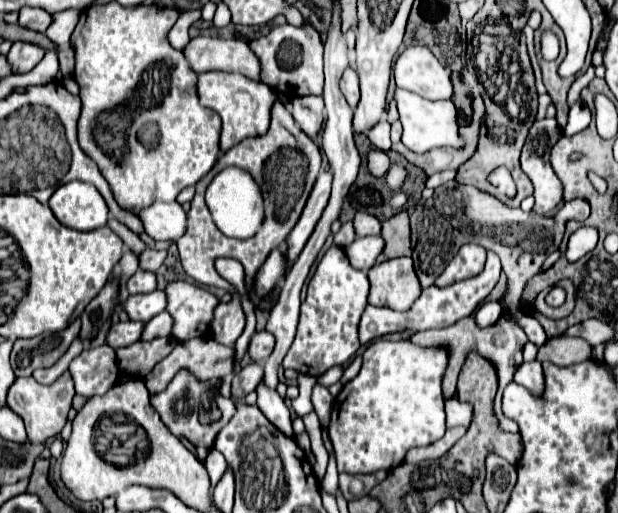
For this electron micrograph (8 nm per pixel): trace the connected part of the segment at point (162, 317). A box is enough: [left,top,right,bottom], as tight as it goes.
[142,312,174,340]

